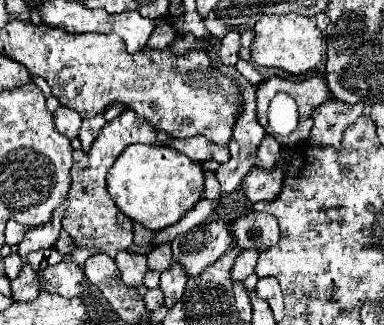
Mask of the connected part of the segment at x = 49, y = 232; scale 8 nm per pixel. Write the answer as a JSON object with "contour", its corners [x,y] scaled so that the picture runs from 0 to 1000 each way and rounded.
{"contour":[[[174,618],[159,625],[159,631],[138,649],[133,674],[128,674],[117,692],[96,692],[96,698],[86,698],[86,705],[76,705],[76,711],[65,717],[60,742],[49,748],[49,785],[55,785],[60,803],[70,797],[70,785],[76,785],[81,772],[102,772],[102,766],[128,766],[128,760],[138,760],[138,748],[148,742],[154,711],[159,711],[159,674],[164,674],[169,637],[174,637]]]}

